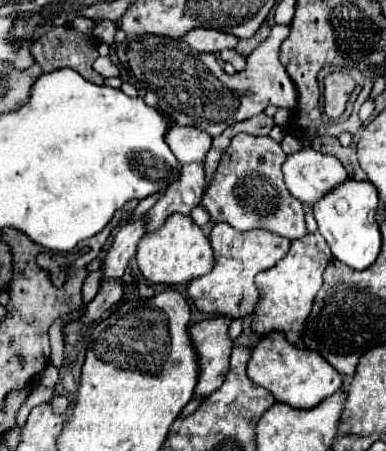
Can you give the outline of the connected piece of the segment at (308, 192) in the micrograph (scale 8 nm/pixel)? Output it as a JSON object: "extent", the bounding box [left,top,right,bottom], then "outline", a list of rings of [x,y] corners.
{"extent":[283,147,349,205],"outline":[[[303,147],[299,153],[287,155],[283,175],[287,189],[303,205],[315,205],[349,179],[343,163],[337,157],[311,147]]]}

